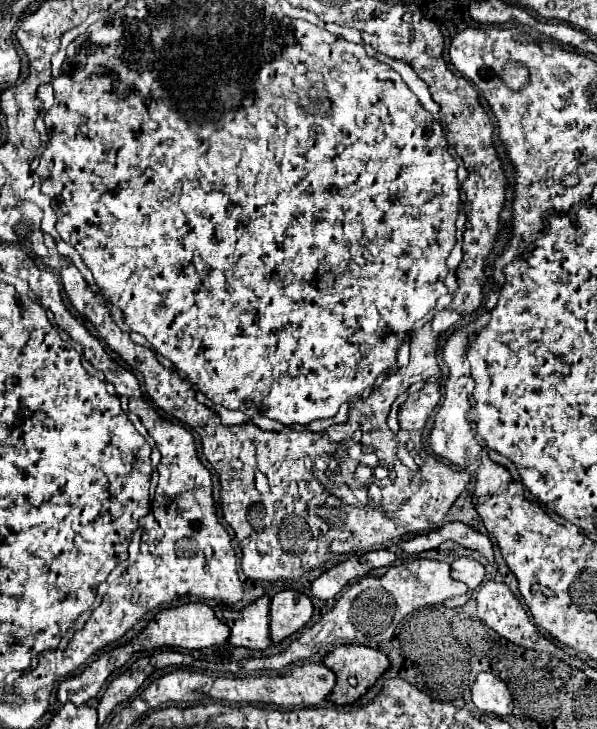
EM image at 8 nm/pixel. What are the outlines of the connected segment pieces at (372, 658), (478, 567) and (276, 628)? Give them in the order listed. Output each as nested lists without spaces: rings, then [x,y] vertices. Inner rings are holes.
[[[340,645],[324,661],[336,675],[336,687],[328,695],[334,705],[354,703],[388,669],[388,657],[364,645]]]
[[[460,557],[452,563],[452,577],[466,583],[470,591],[474,591],[482,583],[484,573],[486,573],[484,565],[470,557]]]
[[[280,591],[270,601],[270,637],[278,645],[312,617],[312,601],[298,591]]]

